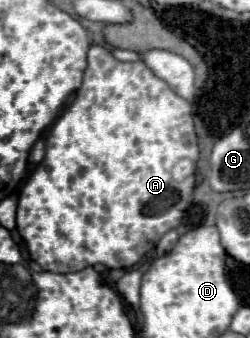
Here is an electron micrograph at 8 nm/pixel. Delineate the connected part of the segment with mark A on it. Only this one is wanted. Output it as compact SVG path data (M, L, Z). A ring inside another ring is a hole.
M90 46L88 68L84 72L84 82L82 82L80 90L76 92L76 100L50 128L50 134L46 138L46 156L20 190L16 228L18 228L20 236L26 240L32 260L36 264L40 264L42 270L62 272L62 274L84 270L86 266L94 266L94 264L104 264L106 268L132 268L132 266L136 266L142 260L142 256L146 252L150 252L168 230L174 230L180 226L182 216L192 202L192 192L196 186L196 168L194 166L196 166L198 154L200 154L200 150L198 150L198 138L194 132L190 102L180 98L174 90L170 90L170 86L164 80L156 78L146 68L144 62L118 62L106 48ZM176 164L192 164L192 174L186 178L178 178L178 172L174 172Z

